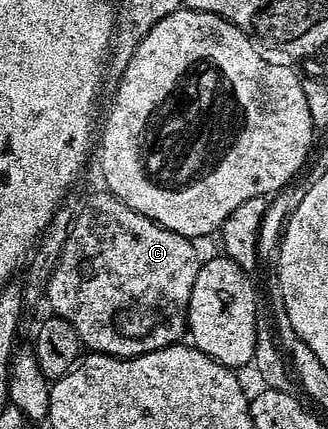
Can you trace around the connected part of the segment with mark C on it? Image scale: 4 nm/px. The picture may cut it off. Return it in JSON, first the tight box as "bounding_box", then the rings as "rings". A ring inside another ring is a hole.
{"bounding_box":[45,191,200,357],"rings":[[[103,191],[103,193],[96,194],[95,197],[87,203],[86,210],[84,210],[83,213],[81,210],[81,212],[75,216],[70,227],[70,234],[68,235],[68,239],[60,251],[60,259],[56,263],[56,269],[52,271],[52,279],[46,288],[45,300],[48,302],[48,305],[50,301],[51,307],[54,308],[51,310],[53,310],[57,316],[68,319],[68,323],[72,323],[72,327],[76,327],[76,335],[80,335],[83,346],[85,346],[87,350],[93,351],[95,353],[107,353],[109,357],[138,357],[141,353],[151,353],[157,349],[164,348],[165,345],[172,345],[181,342],[183,340],[184,334],[188,329],[188,321],[187,318],[183,316],[183,314],[187,312],[188,306],[190,304],[192,287],[196,283],[196,275],[198,274],[198,270],[200,268],[200,256],[198,257],[197,251],[194,250],[194,245],[195,242],[191,240],[191,238],[180,235],[171,229],[166,229],[162,225],[156,224],[155,221],[148,219],[140,211],[136,211],[132,207],[128,207],[126,204],[124,204],[124,202],[121,201],[121,199],[115,197],[113,193],[109,191]],[[137,301],[143,301],[143,303],[146,305],[159,305],[159,307],[162,308],[164,312],[170,314],[168,314],[167,317],[164,318],[163,321],[160,322],[154,330],[151,328],[149,331],[144,332],[142,336],[126,336],[125,333],[123,333],[122,330],[118,328],[116,324],[116,318],[123,311],[134,307],[130,305],[136,304]]]}

